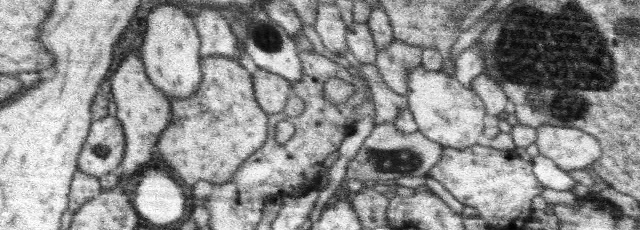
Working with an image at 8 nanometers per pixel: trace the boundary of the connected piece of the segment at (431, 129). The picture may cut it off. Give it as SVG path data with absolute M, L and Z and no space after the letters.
M423 65L414 67L412 71L408 71L408 91L405 94L408 100L408 107L413 115L414 121L417 123L417 130L436 143L440 143L443 147L453 147L456 149L464 149L476 145L478 138L484 131L484 117L486 111L482 100L475 91L466 89L460 81L456 81L453 76L442 71L427 70Z

